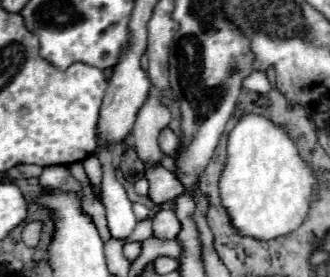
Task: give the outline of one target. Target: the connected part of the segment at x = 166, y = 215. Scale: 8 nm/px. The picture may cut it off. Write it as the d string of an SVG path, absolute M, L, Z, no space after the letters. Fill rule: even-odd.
M160 209L154 219L152 219L152 227L154 227L154 237L158 239L176 239L182 225L178 223L178 217L172 209Z

